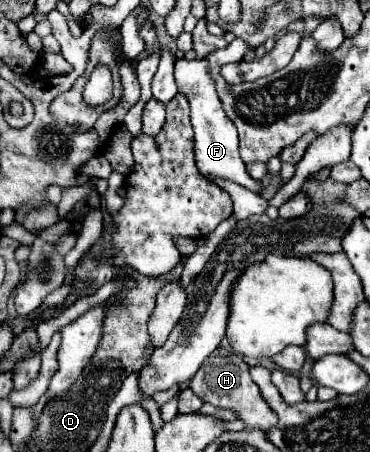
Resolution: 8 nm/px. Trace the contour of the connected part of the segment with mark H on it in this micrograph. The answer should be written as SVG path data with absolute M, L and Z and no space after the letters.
M225 350L213 352L211 358L207 358L203 362L203 366L199 368L199 372L193 376L191 390L203 402L213 404L215 408L223 408L223 410L235 412L237 418L245 422L247 430L259 428L265 434L269 434L269 430L273 426L277 426L277 414L273 414L273 410L269 410L269 404L261 398L261 392L257 390L257 384L251 380L249 366L237 354L229 354Z

